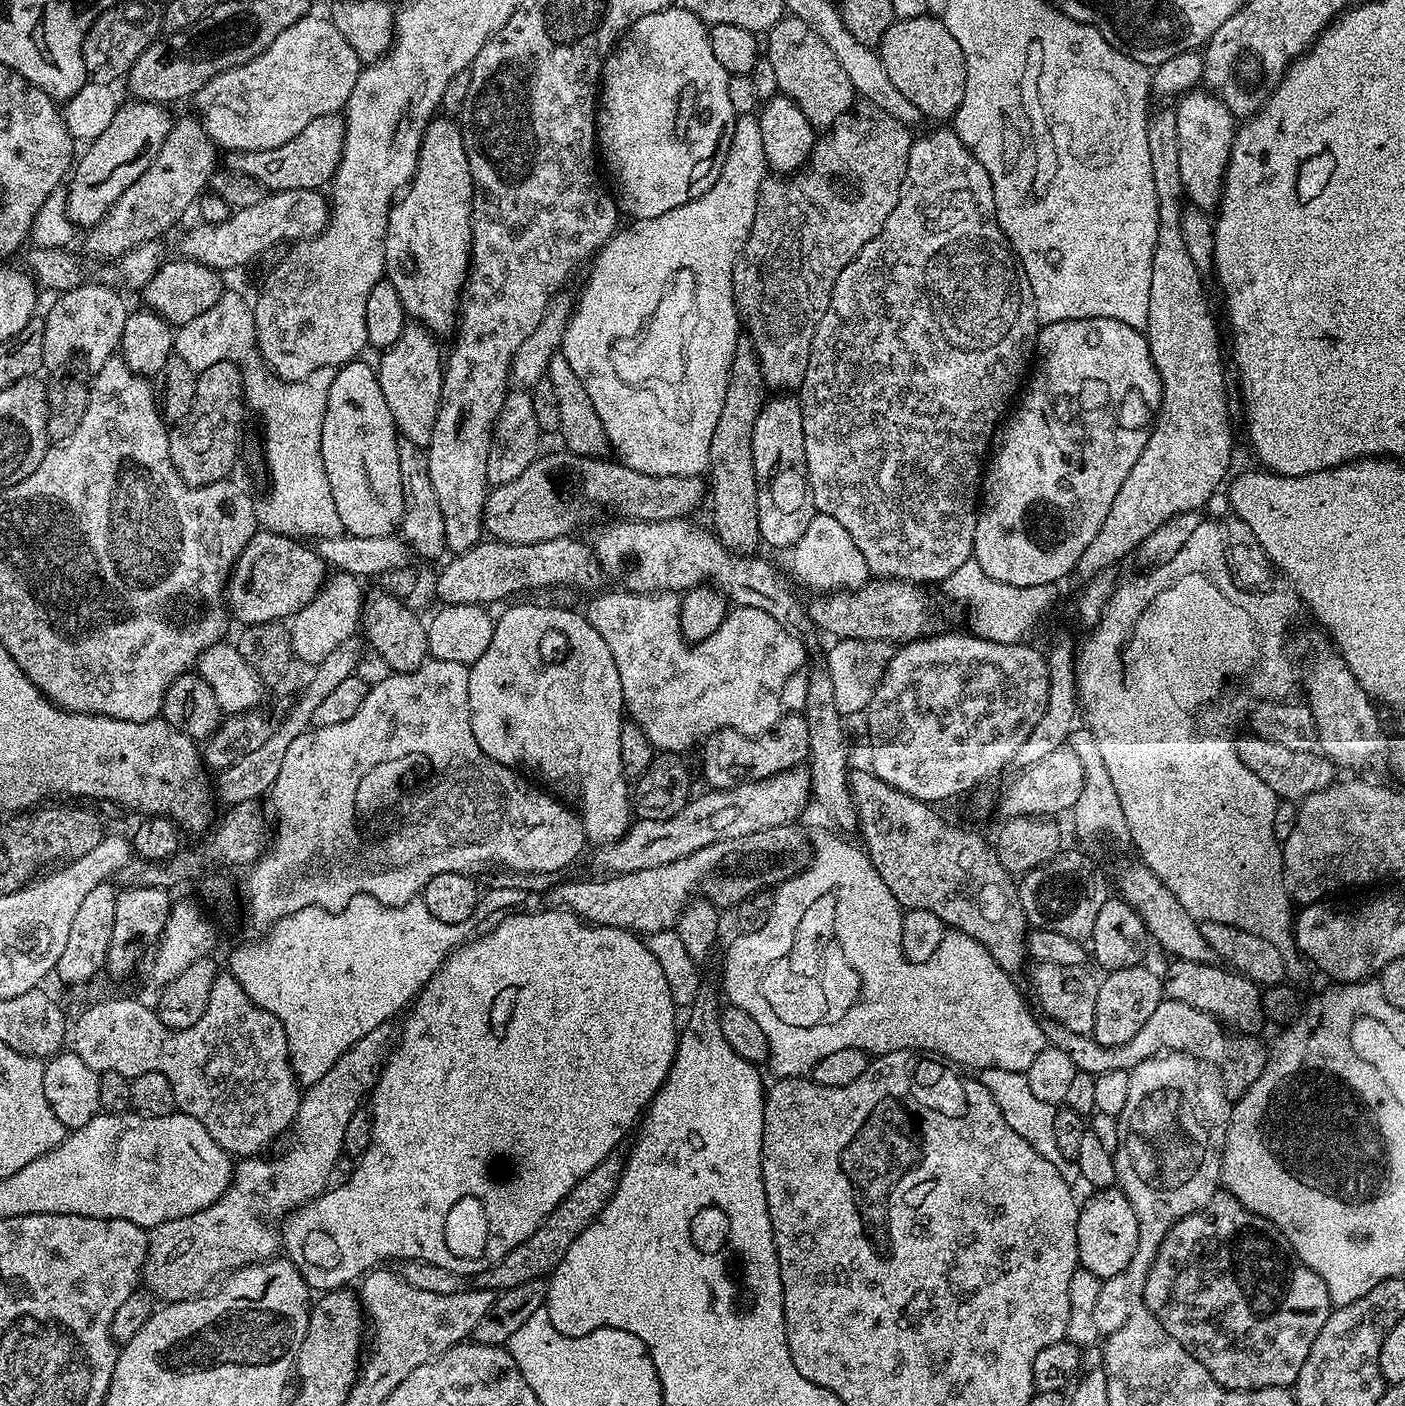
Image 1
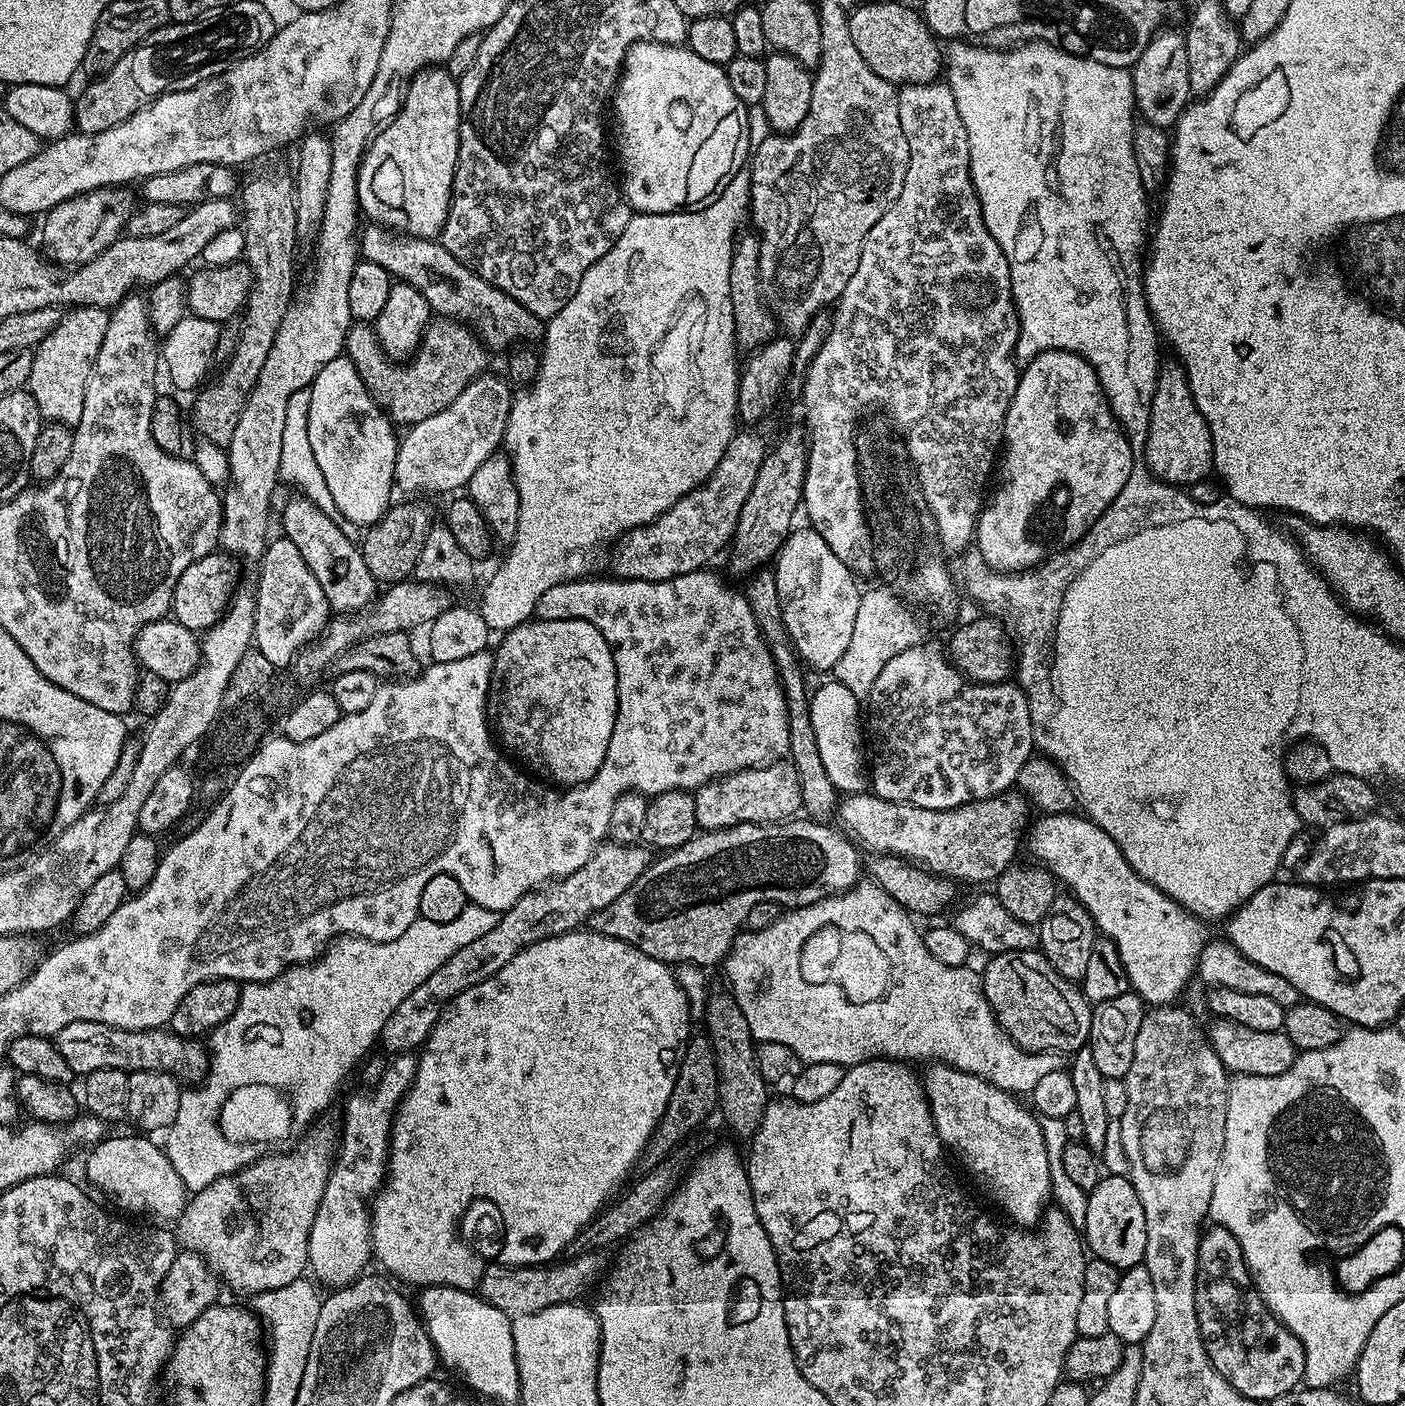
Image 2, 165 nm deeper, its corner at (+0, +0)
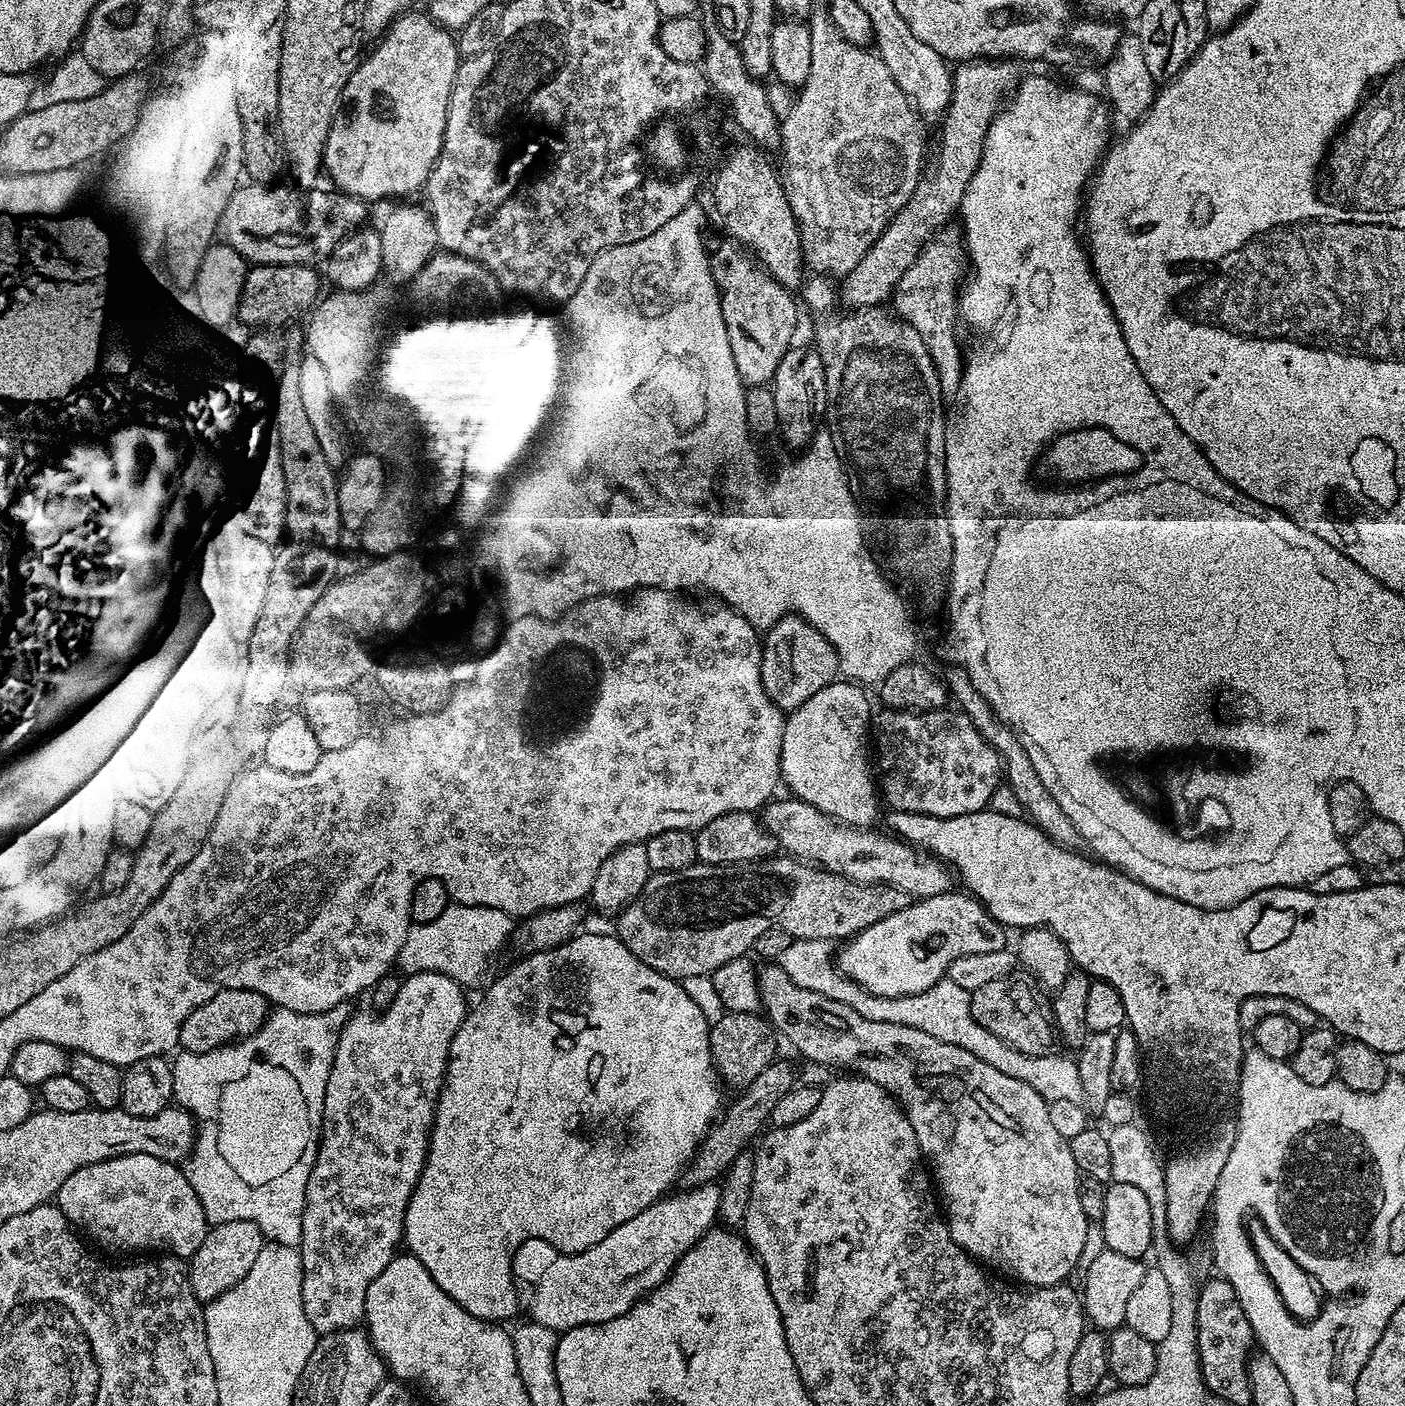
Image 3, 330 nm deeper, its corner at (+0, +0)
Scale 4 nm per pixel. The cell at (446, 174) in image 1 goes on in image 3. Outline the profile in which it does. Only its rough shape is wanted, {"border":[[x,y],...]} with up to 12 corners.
{"border":[[431,15],[356,65],[323,171],[396,202],[444,145],[462,63]]}

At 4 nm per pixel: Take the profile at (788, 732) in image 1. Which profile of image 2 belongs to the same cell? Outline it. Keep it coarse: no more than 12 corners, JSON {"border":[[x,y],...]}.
{"border":[[781,758],[695,789],[703,831],[780,823],[802,808]]}

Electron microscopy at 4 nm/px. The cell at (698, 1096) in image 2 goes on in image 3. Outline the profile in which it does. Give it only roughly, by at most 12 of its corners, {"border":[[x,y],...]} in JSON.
{"border":[[729,1012],[708,1029],[725,1085],[743,1090],[777,1059],[763,1015]]}

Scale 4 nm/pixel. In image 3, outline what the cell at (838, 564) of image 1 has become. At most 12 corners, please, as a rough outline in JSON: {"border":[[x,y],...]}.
{"border":[[786,614],[763,637],[763,686],[783,712],[839,675],[825,636]]}

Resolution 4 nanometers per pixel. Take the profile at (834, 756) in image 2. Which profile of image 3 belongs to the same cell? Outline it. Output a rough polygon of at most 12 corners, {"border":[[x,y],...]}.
{"border":[[837,678],[787,713],[780,778],[875,825],[874,708]]}

